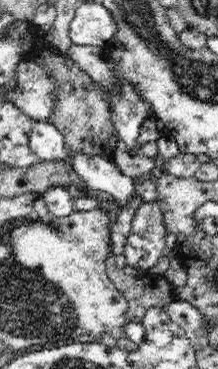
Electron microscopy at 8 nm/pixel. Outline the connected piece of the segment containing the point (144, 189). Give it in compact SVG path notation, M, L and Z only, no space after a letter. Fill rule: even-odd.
M75 153L71 158L76 175L87 185L98 192L107 192L118 200L120 208L131 202L135 196L145 201L157 201L156 184L149 177L139 183L132 183L131 177L123 175L114 161L105 157L91 156L85 153Z

